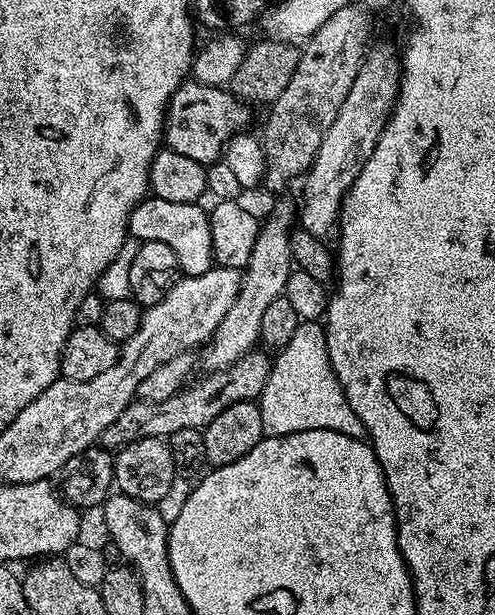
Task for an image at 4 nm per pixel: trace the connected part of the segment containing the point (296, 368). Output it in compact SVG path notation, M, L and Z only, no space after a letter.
M298 322L295 337L276 352L269 371L269 380L259 400L263 432L266 436L290 435L296 431L327 429L343 433L352 439L365 435L355 409L347 401L345 391L333 372L325 340L325 328L320 322Z

